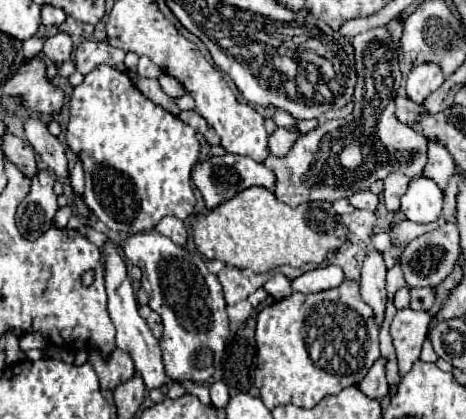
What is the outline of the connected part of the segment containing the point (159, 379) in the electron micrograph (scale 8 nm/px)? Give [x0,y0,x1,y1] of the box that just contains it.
[103,240,171,390]

